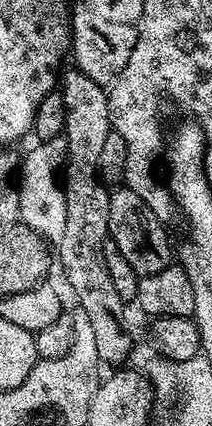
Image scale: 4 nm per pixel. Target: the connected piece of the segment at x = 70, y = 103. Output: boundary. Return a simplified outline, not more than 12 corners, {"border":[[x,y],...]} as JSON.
{"border":[[64,73],[67,286],[89,316],[100,363],[126,363],[103,245],[108,187],[97,159],[112,130],[107,90]]}

